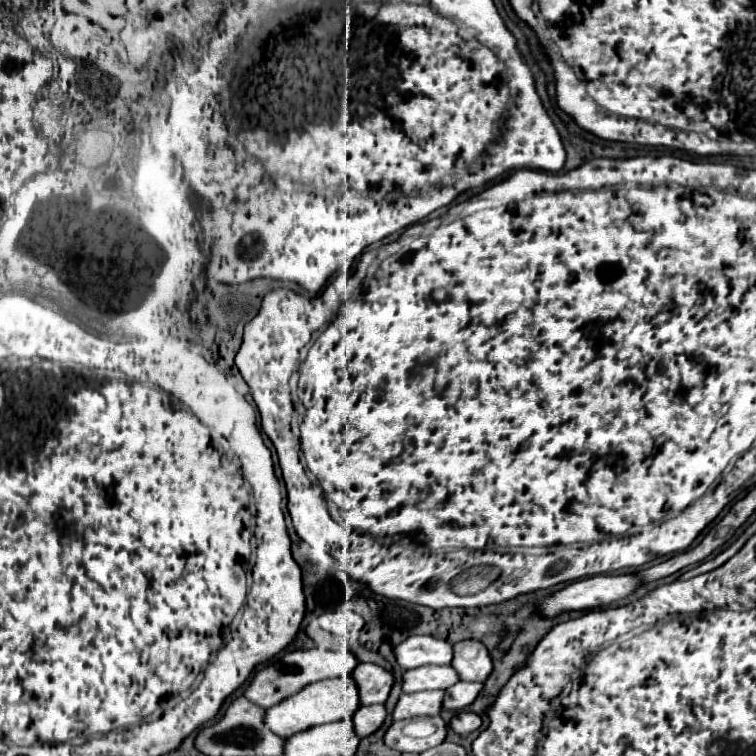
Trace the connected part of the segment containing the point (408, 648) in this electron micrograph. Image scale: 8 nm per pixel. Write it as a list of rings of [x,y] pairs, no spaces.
[[[412,636],[394,650],[402,668],[418,668],[426,664],[450,664],[454,658],[452,644],[434,636]]]

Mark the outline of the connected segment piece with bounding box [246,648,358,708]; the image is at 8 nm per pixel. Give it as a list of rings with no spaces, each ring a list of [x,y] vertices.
[[[320,648],[288,652],[284,656],[274,658],[266,668],[256,672],[252,684],[246,690],[246,698],[256,702],[262,708],[270,708],[270,706],[280,704],[290,694],[300,692],[304,686],[308,686],[316,680],[326,680],[326,678],[336,678],[336,676],[350,676],[356,666],[358,666],[358,658],[354,656],[354,652],[350,648],[344,648],[344,652],[320,650]]]

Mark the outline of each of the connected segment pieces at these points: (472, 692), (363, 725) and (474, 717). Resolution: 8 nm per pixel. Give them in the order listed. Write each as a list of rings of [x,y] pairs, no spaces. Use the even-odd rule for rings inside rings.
[[[458,682],[456,686],[448,688],[448,702],[444,702],[444,708],[446,710],[468,708],[480,694],[482,686],[484,684],[480,684],[480,682]]]
[[[372,704],[372,706],[362,706],[356,714],[354,714],[354,724],[356,724],[356,734],[360,734],[360,738],[366,738],[370,734],[374,734],[386,720],[386,706],[384,704]]]
[[[464,710],[464,712],[456,714],[456,716],[452,718],[452,722],[450,722],[452,730],[454,730],[454,732],[458,732],[458,734],[474,732],[474,730],[478,730],[478,728],[480,728],[480,724],[482,724],[482,718],[480,718],[478,714],[470,712],[470,710]]]

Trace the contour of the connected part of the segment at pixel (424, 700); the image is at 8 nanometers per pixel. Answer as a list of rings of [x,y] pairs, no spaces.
[[[446,690],[402,694],[394,710],[394,720],[414,718],[414,716],[438,716],[444,710],[442,708],[444,696],[446,696]]]

